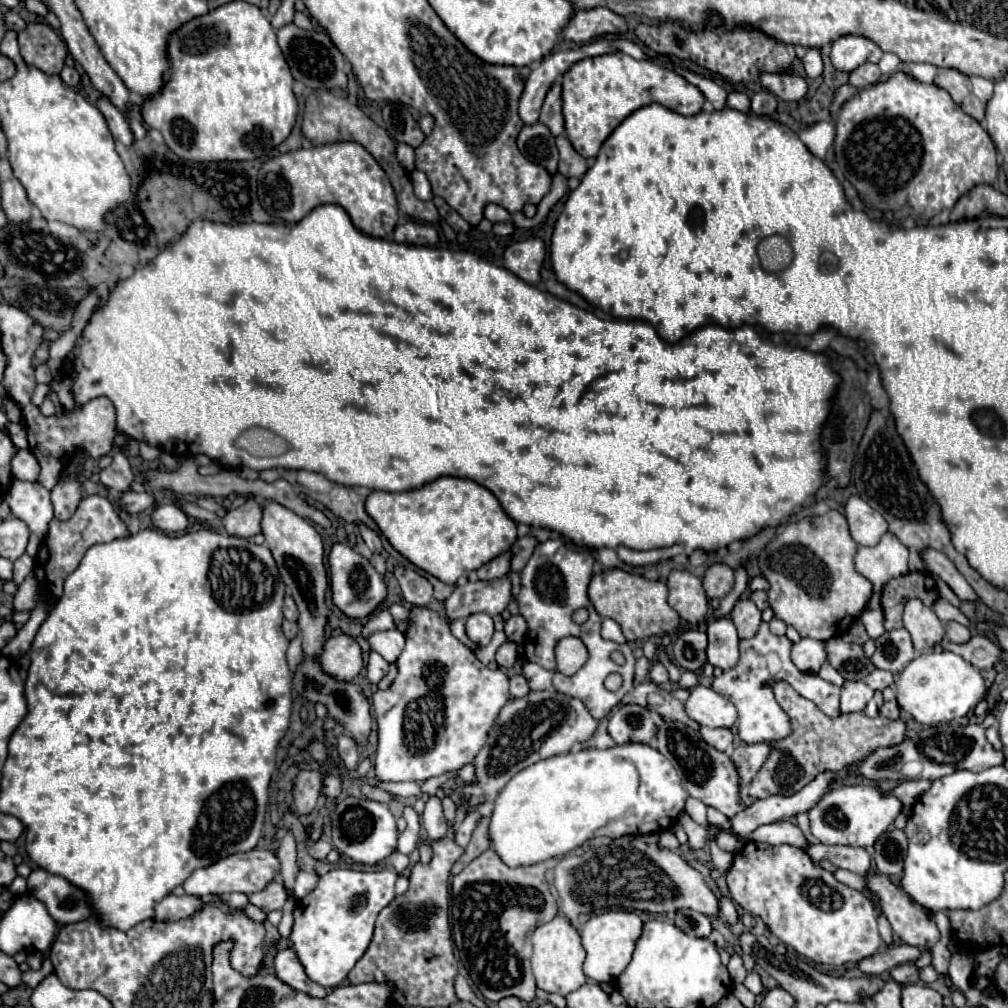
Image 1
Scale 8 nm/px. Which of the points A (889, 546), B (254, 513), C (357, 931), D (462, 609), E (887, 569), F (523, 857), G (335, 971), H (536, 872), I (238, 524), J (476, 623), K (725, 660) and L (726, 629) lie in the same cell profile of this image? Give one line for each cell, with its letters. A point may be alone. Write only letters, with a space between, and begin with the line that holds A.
A E
B I
C G
D
F
H
J
K L

